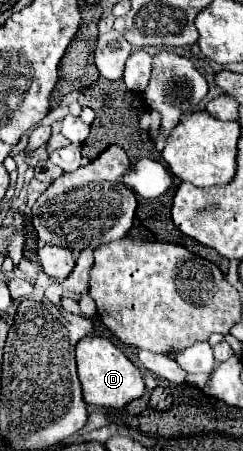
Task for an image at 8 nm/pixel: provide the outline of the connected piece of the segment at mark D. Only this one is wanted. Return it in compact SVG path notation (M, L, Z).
M83 338L75 350L77 358L77 372L83 386L83 398L87 404L93 406L107 406L107 408L121 408L127 402L143 396L145 382L141 372L127 360L127 356L107 338Z

